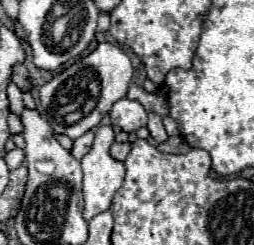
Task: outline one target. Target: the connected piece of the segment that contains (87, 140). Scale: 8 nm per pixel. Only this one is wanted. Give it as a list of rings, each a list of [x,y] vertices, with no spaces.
[[[87,132],[87,134],[83,134],[83,136],[79,136],[79,138],[75,138],[73,140],[73,148],[71,148],[71,156],[75,158],[75,160],[81,160],[87,152],[89,152],[89,148],[91,148],[91,142],[93,142],[93,132]]]

